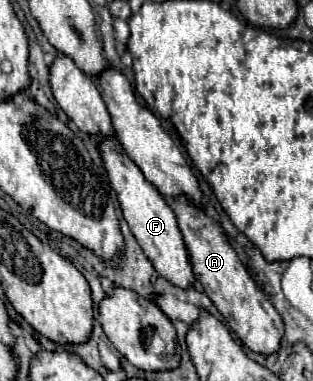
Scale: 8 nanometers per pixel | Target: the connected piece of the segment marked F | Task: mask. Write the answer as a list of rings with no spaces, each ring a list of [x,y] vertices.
[[[108,135],[100,141],[100,155],[102,155],[104,167],[106,167],[108,179],[114,187],[114,191],[118,193],[118,201],[120,201],[124,219],[130,225],[130,231],[134,233],[136,241],[140,243],[140,247],[144,249],[148,259],[154,263],[156,271],[182,289],[192,285],[196,279],[192,273],[188,251],[184,247],[184,239],[176,225],[176,215],[170,209],[170,205],[166,203],[166,197],[144,177],[144,173],[126,155],[126,151],[122,149],[120,141],[114,135]]]

